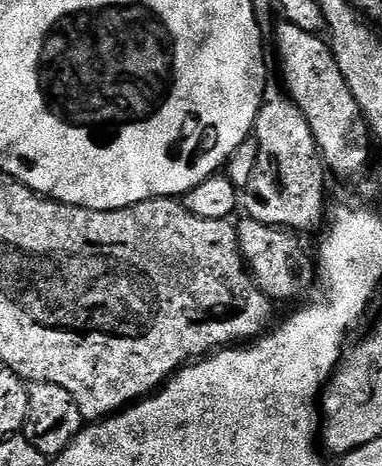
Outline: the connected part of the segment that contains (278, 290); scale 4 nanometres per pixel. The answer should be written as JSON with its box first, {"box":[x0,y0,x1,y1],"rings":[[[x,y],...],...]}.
{"box":[236,217,315,301],"rings":[[[245,217],[242,223],[236,224],[237,240],[241,256],[245,259],[245,266],[249,268],[250,275],[256,281],[257,287],[264,295],[274,301],[280,299],[293,299],[309,282],[314,282],[315,267],[305,256],[301,243],[294,232],[283,227],[263,225],[259,221]]]}

